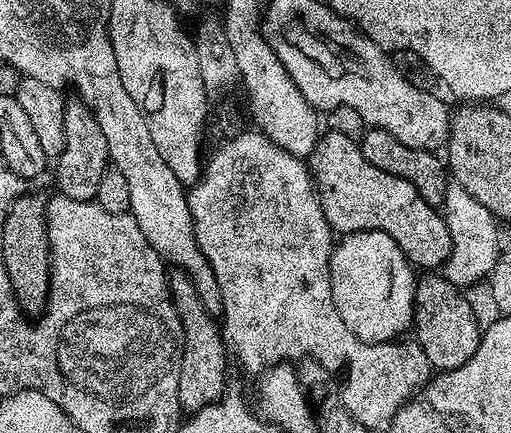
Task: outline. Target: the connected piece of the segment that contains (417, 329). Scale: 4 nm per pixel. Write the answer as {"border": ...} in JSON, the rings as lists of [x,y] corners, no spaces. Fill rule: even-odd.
{"border":[[[430,272],[417,279],[414,287],[413,337],[428,356],[435,371],[445,372],[460,368],[478,351],[480,329],[465,293],[443,278],[441,273]]]}

